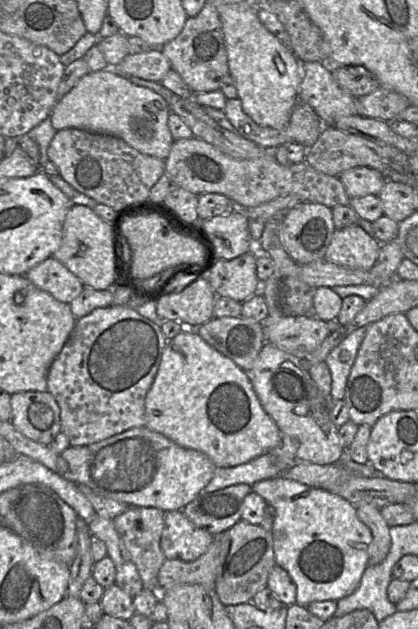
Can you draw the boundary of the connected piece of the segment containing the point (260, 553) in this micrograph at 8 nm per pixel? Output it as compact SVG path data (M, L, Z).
M240 520L228 532L228 552L215 583L215 591L224 606L252 602L254 596L267 587L268 577L277 566L272 532L260 525Z

